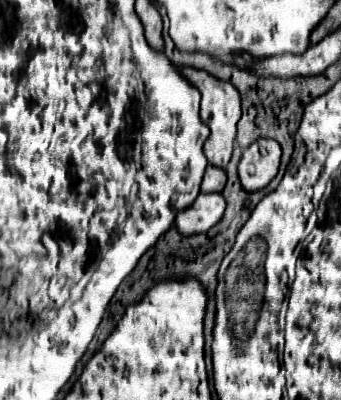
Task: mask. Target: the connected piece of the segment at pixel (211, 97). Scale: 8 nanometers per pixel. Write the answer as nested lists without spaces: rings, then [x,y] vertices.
[[[180,68],[180,72],[186,80],[190,80],[190,84],[196,84],[196,88],[202,96],[202,100],[200,100],[200,118],[210,128],[210,138],[204,144],[204,154],[206,154],[210,164],[214,164],[218,168],[226,168],[226,164],[230,162],[230,156],[232,156],[236,124],[240,120],[240,94],[232,84],[220,82],[214,76],[202,72],[202,70]]]

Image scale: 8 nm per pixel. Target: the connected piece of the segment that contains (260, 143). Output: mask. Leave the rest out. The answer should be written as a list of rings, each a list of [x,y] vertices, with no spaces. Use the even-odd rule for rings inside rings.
[[[256,140],[244,150],[238,164],[238,178],[246,192],[262,190],[276,174],[280,166],[280,148],[276,140]]]

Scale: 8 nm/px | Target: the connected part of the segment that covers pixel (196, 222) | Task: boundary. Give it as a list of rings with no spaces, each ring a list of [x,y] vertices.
[[[200,194],[190,208],[178,212],[176,228],[186,236],[208,232],[214,224],[222,220],[224,208],[226,200],[222,194]]]

